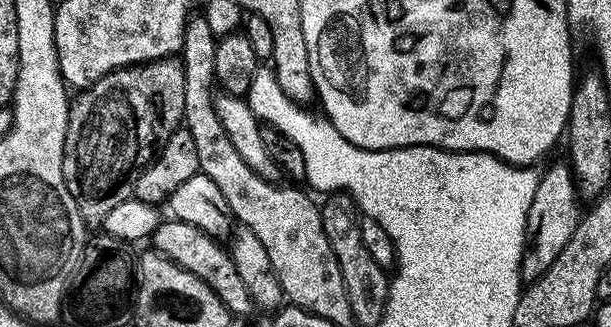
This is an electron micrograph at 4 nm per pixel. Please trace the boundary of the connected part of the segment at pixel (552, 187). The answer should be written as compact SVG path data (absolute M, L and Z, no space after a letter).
M566 160L542 170L537 191L533 195L533 203L529 203L527 216L527 235L523 246L523 258L519 260L519 275L524 282L535 281L557 260L557 255L565 251L565 243L573 239L573 231L577 231L581 216L581 198L575 186L575 174Z

